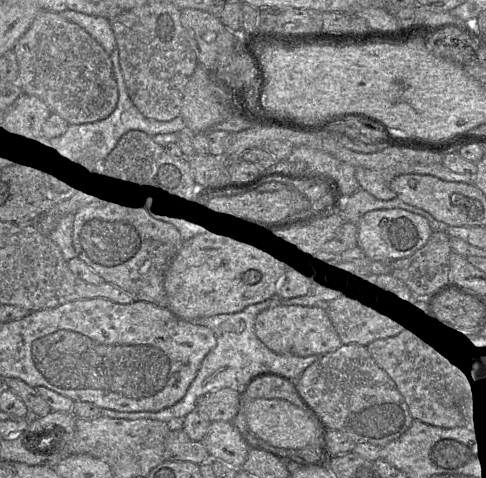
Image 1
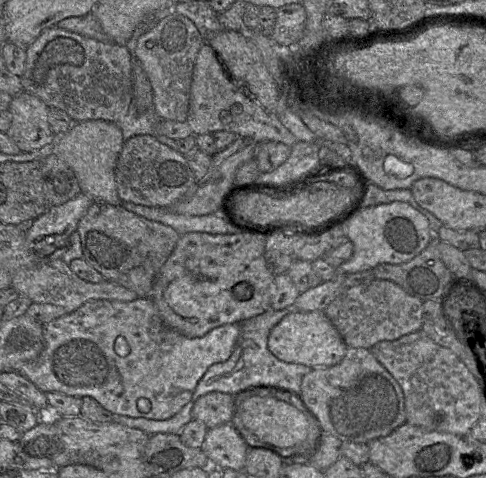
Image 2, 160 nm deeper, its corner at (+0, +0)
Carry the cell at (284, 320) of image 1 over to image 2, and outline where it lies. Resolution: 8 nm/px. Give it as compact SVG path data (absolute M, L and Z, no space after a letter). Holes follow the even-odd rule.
M294 311L284 316L270 331L268 349L279 360L310 368L330 367L344 358L347 345L324 311Z

